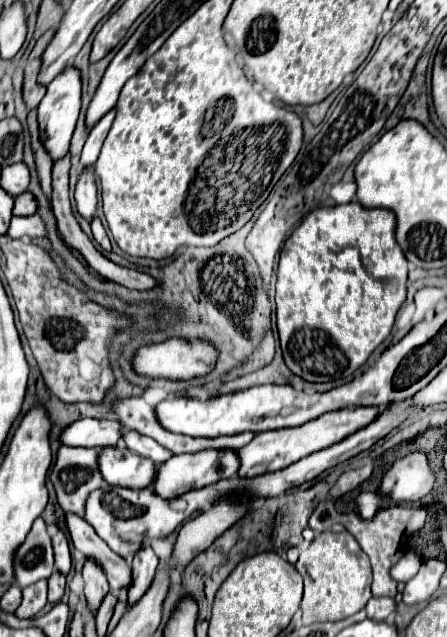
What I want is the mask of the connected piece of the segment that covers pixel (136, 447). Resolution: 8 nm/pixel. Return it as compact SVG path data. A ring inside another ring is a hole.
M125 431L123 433L123 441L125 441L127 449L131 449L133 453L137 453L141 457L151 459L155 465L163 463L163 461L167 461L167 457L171 457L171 453L167 453L167 449L163 449L159 443L155 443L149 437L137 435L135 431Z

